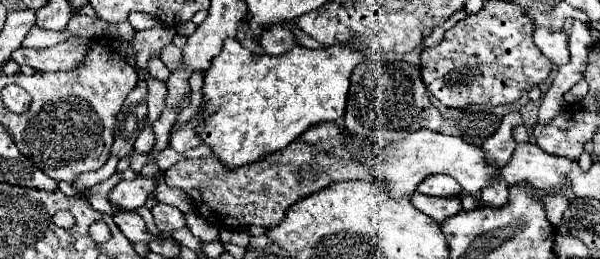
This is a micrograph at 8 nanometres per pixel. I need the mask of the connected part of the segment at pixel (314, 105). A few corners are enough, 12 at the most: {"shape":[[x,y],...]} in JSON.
{"shape":[[226,39],[198,135],[226,167],[344,115],[352,43]]}

